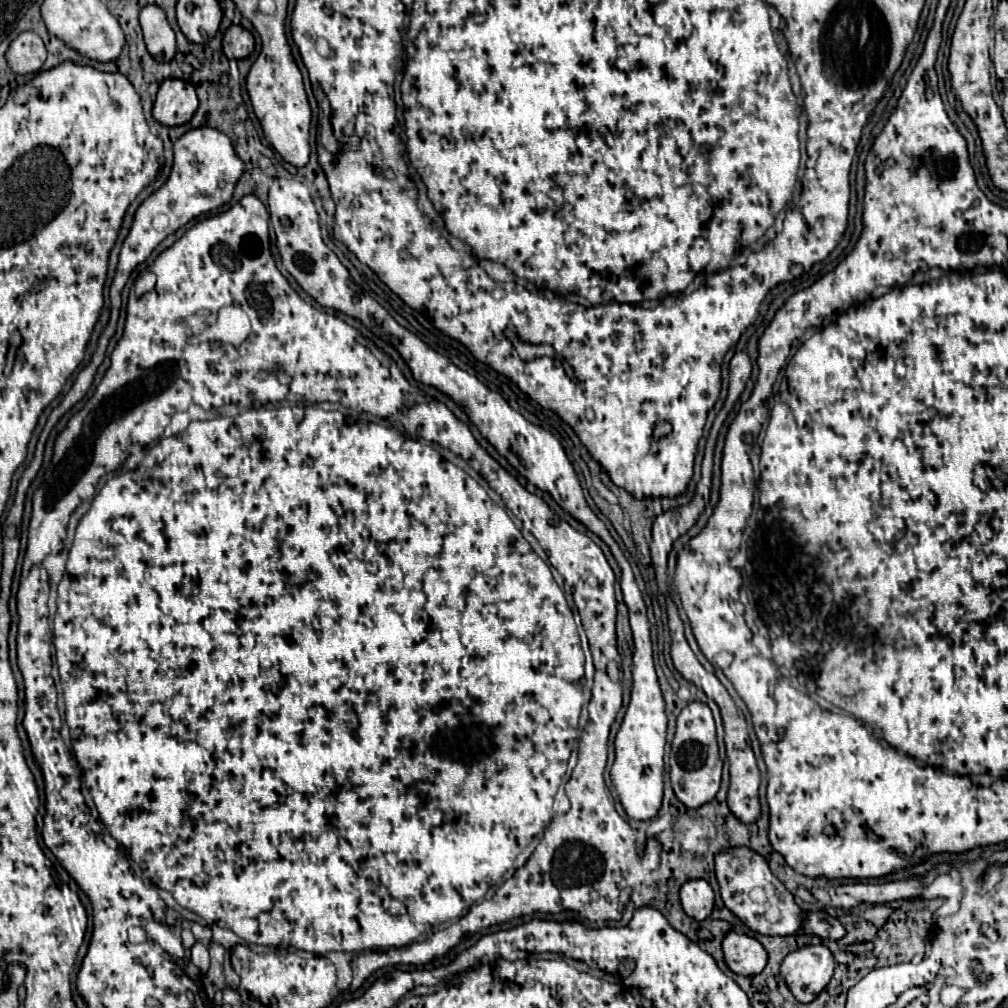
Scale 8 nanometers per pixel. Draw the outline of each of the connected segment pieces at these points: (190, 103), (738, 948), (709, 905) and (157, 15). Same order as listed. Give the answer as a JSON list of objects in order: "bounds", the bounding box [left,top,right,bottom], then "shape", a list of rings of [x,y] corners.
[{"bounds":[152,80,198,126],"shape":[[[164,80],[158,96],[154,100],[152,116],[164,126],[182,126],[192,120],[198,108],[198,96],[190,82],[184,80]]]},{"bounds":[722,932,768,976],"shape":[[[728,932],[728,936],[722,942],[722,950],[728,968],[742,976],[760,974],[768,960],[768,952],[764,950],[764,946],[756,938],[746,934]]]},{"bounds":[680,880,714,920],"shape":[[[688,880],[680,888],[680,902],[690,918],[704,920],[714,908],[714,892],[706,880]]]},{"bounds":[140,6,176,62],"shape":[[[146,6],[140,12],[140,24],[144,30],[144,42],[148,52],[158,62],[170,62],[176,54],[176,38],[160,6]]]}]

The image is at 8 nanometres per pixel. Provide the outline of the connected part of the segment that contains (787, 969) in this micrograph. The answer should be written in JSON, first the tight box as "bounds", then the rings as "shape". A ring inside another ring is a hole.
{"bounds":[780,944,834,1002],"shape":[[[824,944],[790,952],[780,966],[780,974],[798,1002],[812,1002],[826,988],[832,972],[834,958]]]}

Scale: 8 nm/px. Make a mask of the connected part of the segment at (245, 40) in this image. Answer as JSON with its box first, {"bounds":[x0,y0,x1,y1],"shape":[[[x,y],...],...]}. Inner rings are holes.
{"bounds":[222,26,254,60],"shape":[[[230,26],[224,32],[224,40],[222,40],[222,50],[228,58],[236,58],[242,60],[246,56],[250,56],[254,52],[254,36],[242,28],[242,26]]]}

